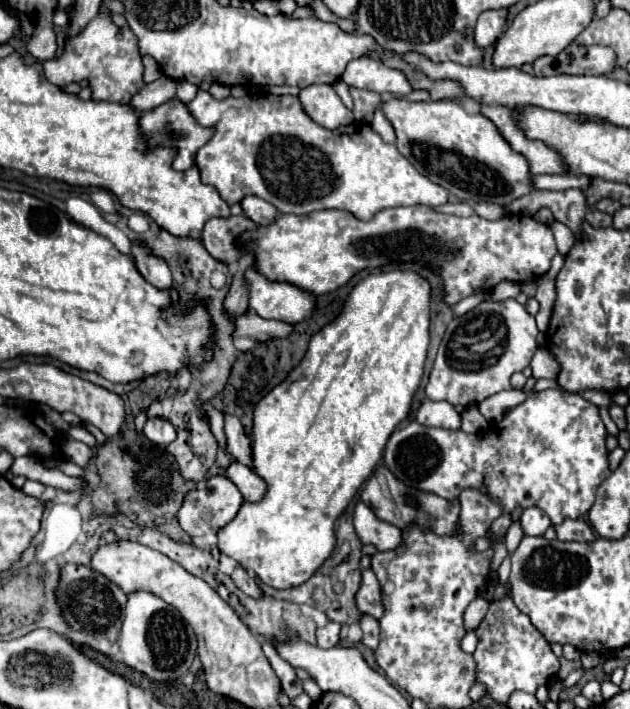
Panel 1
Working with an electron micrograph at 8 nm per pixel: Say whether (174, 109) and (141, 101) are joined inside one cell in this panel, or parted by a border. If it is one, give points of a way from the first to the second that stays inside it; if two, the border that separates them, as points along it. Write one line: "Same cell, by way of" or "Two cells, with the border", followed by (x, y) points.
Two cells, with the border (142, 113), (153, 111), (153, 108), (161, 107), (161, 104), (165, 104), (165, 102), (176, 97)

